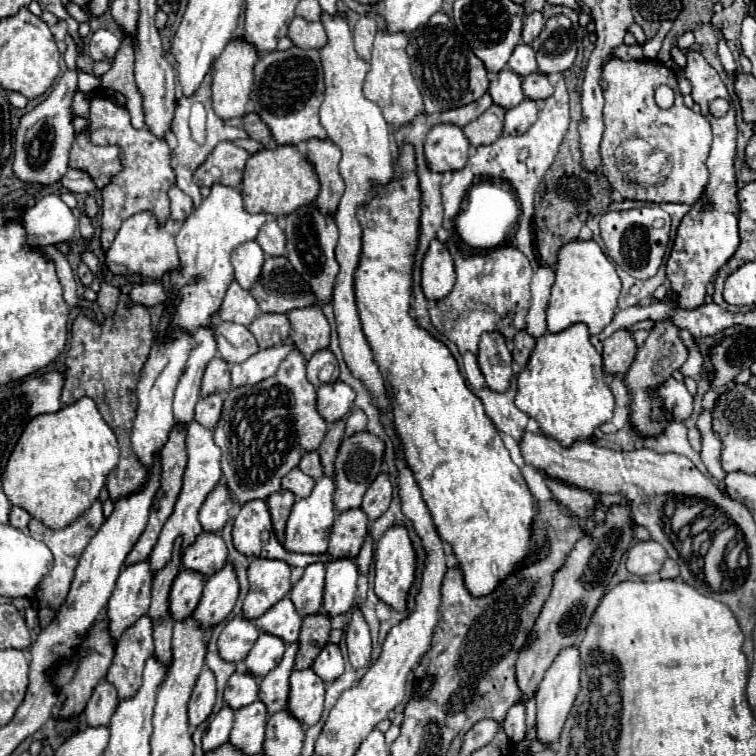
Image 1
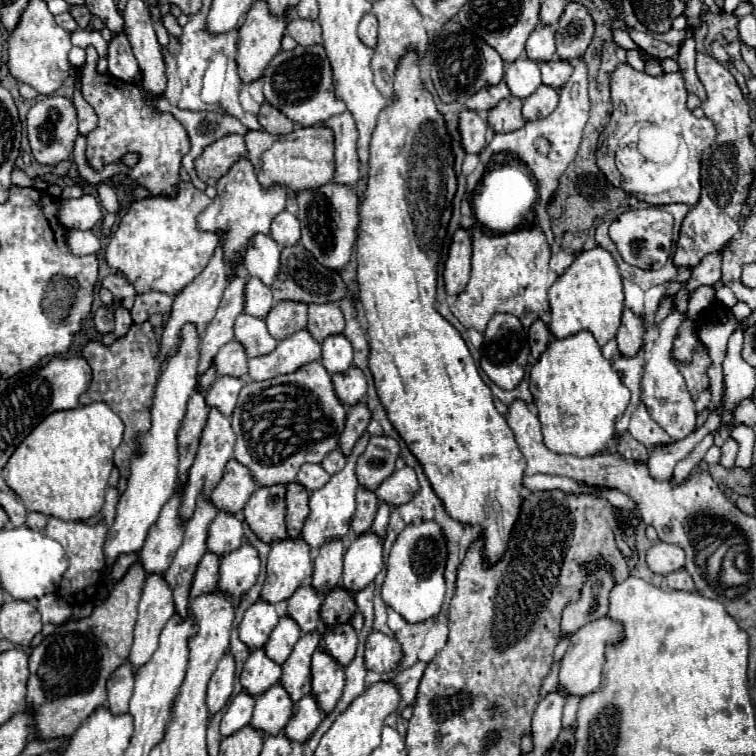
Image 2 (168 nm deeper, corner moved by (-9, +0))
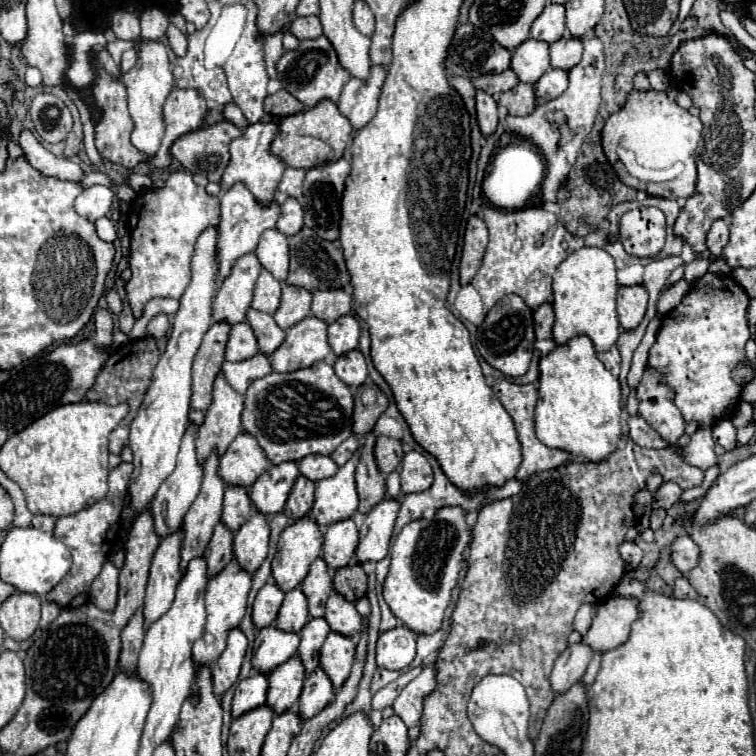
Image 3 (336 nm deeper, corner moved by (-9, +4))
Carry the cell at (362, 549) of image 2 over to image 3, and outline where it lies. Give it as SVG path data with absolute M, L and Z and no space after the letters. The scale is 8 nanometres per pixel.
M385 498L365 516L365 522L359 530L357 546L357 558L361 564L365 564L367 560L381 560L387 556L399 506L401 506L399 500Z

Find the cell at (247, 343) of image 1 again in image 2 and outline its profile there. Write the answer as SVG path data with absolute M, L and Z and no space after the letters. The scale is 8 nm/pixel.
M249 314L237 316L235 340L239 340L239 344L243 344L249 358L265 356L277 346L277 340L271 338L265 322L261 318L255 318L255 316L249 316Z

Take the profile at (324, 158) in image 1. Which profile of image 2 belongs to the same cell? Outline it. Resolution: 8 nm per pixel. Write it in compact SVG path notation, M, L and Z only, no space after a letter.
M349 112L333 116L323 122L325 128L333 130L335 138L335 182L351 184L359 180L359 158L357 158L357 128Z

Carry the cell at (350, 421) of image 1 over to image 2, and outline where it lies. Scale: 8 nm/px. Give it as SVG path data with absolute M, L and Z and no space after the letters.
M365 432L365 434L357 440L357 444L355 444L351 456L347 458L345 468L343 468L341 472L333 474L331 480L329 480L323 488L315 490L315 492L309 496L309 510L311 510L311 512L309 512L309 516L307 516L307 520L305 520L305 526L303 526L303 530L301 530L301 538L303 538L311 548L321 548L323 544L327 544L327 540L339 540L339 538L343 538L343 536L349 532L349 522L351 522L351 516L353 516L353 512L355 512L355 492L357 492L357 488L359 488L357 478L355 478L355 464L357 464L357 456L359 456L359 454L365 450L365 446L367 446L367 440L369 440L369 432Z

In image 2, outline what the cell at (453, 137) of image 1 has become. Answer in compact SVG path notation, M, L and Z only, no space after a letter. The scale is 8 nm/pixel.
M463 108L459 112L461 146L467 154L479 154L487 142L487 122L481 114Z

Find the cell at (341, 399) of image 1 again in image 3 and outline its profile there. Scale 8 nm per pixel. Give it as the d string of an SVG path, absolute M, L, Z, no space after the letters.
M351 350L347 352L347 356L337 356L335 364L335 374L349 386L361 386L367 378L367 364L365 364L365 356L359 350Z

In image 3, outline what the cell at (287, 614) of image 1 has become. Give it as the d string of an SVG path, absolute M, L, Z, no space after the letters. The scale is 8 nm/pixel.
M317 558L311 564L311 570L309 570L307 578L303 580L301 590L309 602L309 616L313 616L313 618L323 616L327 596L333 590L333 576L331 576L331 570L323 558Z

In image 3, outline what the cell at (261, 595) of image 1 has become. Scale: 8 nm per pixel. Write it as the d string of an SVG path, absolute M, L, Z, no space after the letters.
M313 516L291 522L277 544L273 558L273 578L283 592L297 588L309 572L311 562L323 552L323 532Z

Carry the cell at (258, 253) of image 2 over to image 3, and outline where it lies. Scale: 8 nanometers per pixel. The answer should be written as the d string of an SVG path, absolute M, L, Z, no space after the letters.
M277 228L263 232L255 254L263 268L267 268L279 282L285 282L289 272L289 244Z

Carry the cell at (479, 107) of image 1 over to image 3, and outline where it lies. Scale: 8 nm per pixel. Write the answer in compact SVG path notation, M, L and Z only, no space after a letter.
M507 68L501 74L487 74L487 76L479 76L479 78L473 80L475 88L485 90L485 92L489 92L493 96L499 96L501 92L511 90L517 82L519 82L519 78L515 76L515 72L511 68Z

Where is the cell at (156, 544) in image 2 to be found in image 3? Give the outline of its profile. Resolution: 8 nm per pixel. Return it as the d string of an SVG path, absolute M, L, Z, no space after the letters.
M189 422L183 440L181 440L181 450L177 456L177 466L175 470L167 476L167 480L161 484L161 488L157 490L153 502L151 502L151 512L155 518L155 530L159 536L167 536L171 532L175 532L181 524L183 524L183 516L187 514L189 506L193 504L193 500L199 494L201 488L201 478L203 478L203 462L197 460L197 452L195 452L195 438L197 438L197 426L193 422Z

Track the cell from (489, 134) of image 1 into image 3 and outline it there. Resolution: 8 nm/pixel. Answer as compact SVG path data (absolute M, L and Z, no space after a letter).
M519 82L515 88L511 88L511 92L503 92L503 96L499 96L499 106L505 106L513 116L531 114L537 106L535 86Z

